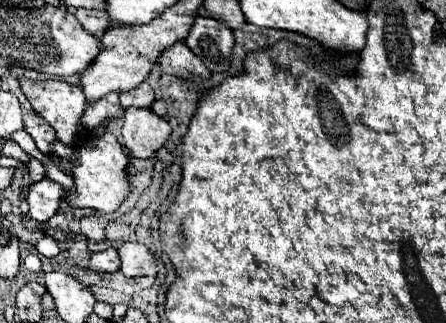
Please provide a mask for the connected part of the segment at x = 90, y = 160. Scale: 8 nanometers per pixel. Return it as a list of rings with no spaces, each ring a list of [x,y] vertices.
[[[108,130],[100,138],[92,138],[92,136],[90,138],[74,138],[74,152],[80,158],[78,166],[72,166],[66,160],[62,160],[58,164],[62,170],[74,174],[76,192],[68,190],[66,202],[72,208],[92,208],[92,210],[100,210],[100,212],[118,210],[132,190],[132,184],[128,178],[130,156],[122,150],[118,140]]]

